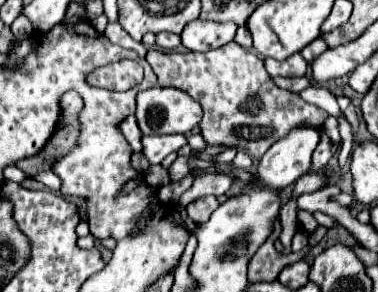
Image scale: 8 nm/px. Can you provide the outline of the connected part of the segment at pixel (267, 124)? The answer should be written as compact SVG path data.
M234 41L206 53L148 49L146 61L154 69L160 87L176 87L202 105L204 119L200 121L200 129L206 145L210 147L236 147L244 149L250 157L260 159L274 141L282 139L292 127L304 123L322 125L328 117L326 111L302 101L296 93L276 87L264 69L264 61Z

